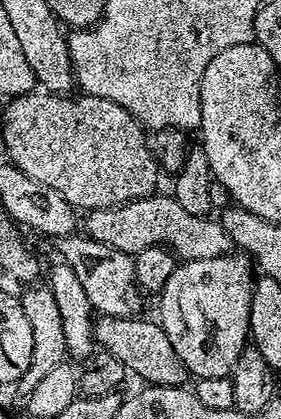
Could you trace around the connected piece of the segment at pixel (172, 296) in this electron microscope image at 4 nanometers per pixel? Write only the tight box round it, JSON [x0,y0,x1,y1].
[158,255,254,379]

